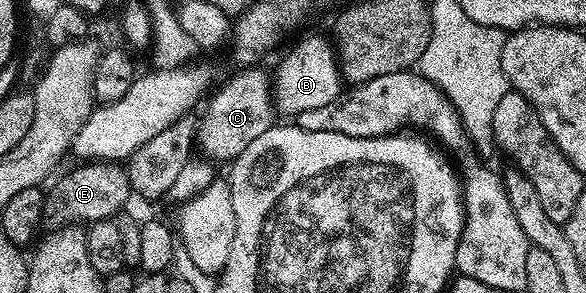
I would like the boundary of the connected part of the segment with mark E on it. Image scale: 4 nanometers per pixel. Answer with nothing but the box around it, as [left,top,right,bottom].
[44,162,132,227]

